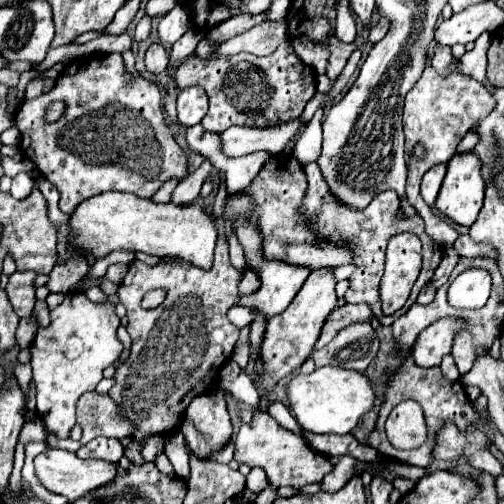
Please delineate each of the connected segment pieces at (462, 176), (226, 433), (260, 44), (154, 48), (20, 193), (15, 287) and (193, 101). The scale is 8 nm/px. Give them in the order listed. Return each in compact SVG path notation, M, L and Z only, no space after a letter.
M475 152L455 154L447 162L447 174L441 184L435 206L453 222L471 226L481 210L485 182L481 176L481 160Z
M215 388L209 394L195 396L185 410L181 432L199 458L207 458L213 450L221 450L231 440L233 432L225 392Z
M285 20L277 22L263 22L227 42L223 42L217 48L215 56L229 56L237 52L249 52L255 56L269 56L281 42L289 40L289 26L285 26Z
M151 44L145 52L145 68L151 74L163 74L169 66L169 52L163 44Z
M19 172L15 178L13 178L13 184L11 184L11 194L17 198L17 200L23 200L25 196L29 196L33 188L33 178L25 172Z
M15 272L13 276L9 276L9 284L5 292L19 318L25 318L33 312L33 306L35 306L33 278L35 276L37 276L35 272Z
M193 86L179 92L177 98L177 118L179 124L189 128L195 126L207 112L207 94L203 88Z

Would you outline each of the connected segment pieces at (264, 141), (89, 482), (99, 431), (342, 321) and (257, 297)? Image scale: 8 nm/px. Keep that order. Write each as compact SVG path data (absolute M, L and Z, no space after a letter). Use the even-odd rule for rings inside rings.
M291 120L289 124L273 126L273 128L243 128L243 126L233 126L227 128L225 132L219 134L221 138L221 152L225 156L235 158L235 156L245 156L251 152L265 150L269 154L277 154L285 148L285 144L291 140L291 136L299 130L303 122Z
M47 448L35 458L35 474L47 490L51 490L53 494L61 494L69 498L69 502L73 502L77 498L87 496L89 492L95 492L97 488L101 488L101 484L109 484L109 480L115 480L117 464L109 460L81 460L69 450Z
M95 391L84 393L77 402L77 424L83 428L81 444L87 444L97 436L125 440L135 432L135 424L121 418L117 404L110 396ZM106 402L109 402L109 407L101 407Z
M367 304L339 306L327 316L315 348L323 348L325 344L329 344L329 340L333 340L337 336L337 332L343 330L345 326L355 324L355 322L371 322L371 320L373 320L373 312L371 312L371 308Z
M267 260L259 274L261 288L251 296L241 294L239 304L249 308L259 308L267 318L281 314L291 304L291 300L303 286L309 272L311 272L309 268Z

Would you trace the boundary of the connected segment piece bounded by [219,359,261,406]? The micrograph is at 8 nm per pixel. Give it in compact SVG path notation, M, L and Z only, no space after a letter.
M232 359L219 370L219 385L224 391L233 394L238 400L250 406L257 406L261 399L252 379Z

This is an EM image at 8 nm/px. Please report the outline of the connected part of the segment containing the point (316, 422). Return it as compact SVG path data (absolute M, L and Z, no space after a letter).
M333 366L317 368L311 374L297 374L287 386L287 396L297 422L317 434L349 434L377 400L375 386L365 374Z

